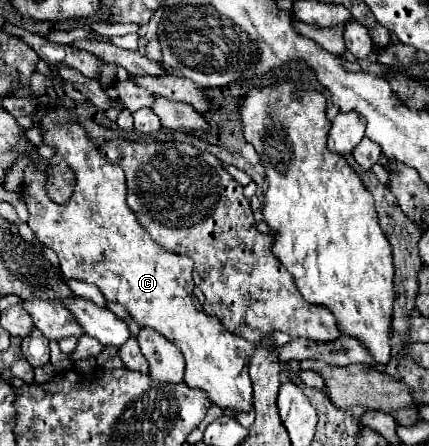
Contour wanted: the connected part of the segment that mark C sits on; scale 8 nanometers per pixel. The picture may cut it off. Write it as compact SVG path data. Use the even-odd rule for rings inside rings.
M34 107L30 117L36 121L38 113L40 121L34 123L34 127L42 131L44 145L56 151L48 165L68 163L76 175L76 185L72 197L58 205L48 199L46 193L48 173L30 163L24 169L22 195L30 211L30 229L40 243L58 255L64 277L96 285L106 301L124 305L140 327L150 327L172 341L186 359L184 383L188 387L206 391L208 399L222 409L252 409L252 383L246 369L256 345L226 331L224 325L218 323L220 319L204 315L194 297L192 259L162 249L150 239L144 227L140 227L140 221L132 215L132 209L126 203L128 189L124 171L116 169L116 165L100 155L98 145L88 137L70 107Z

